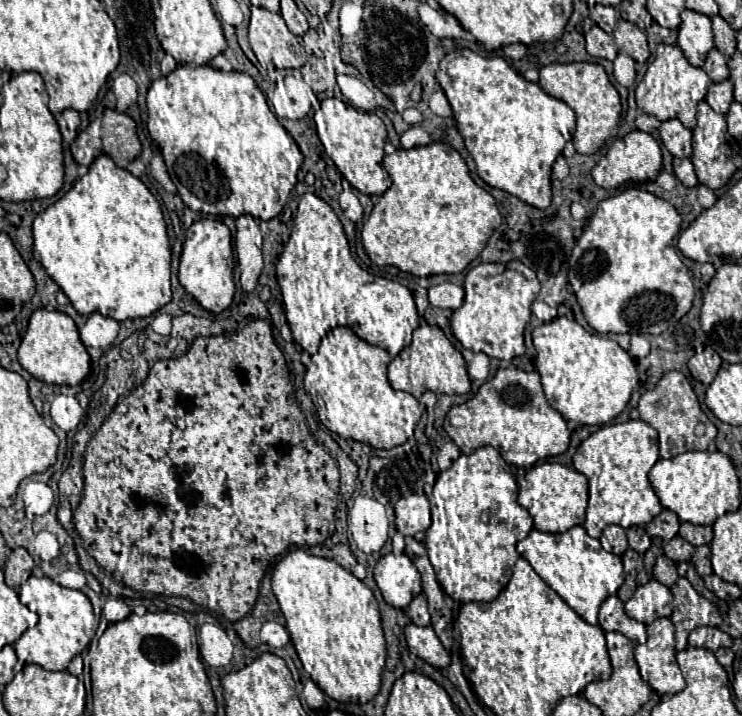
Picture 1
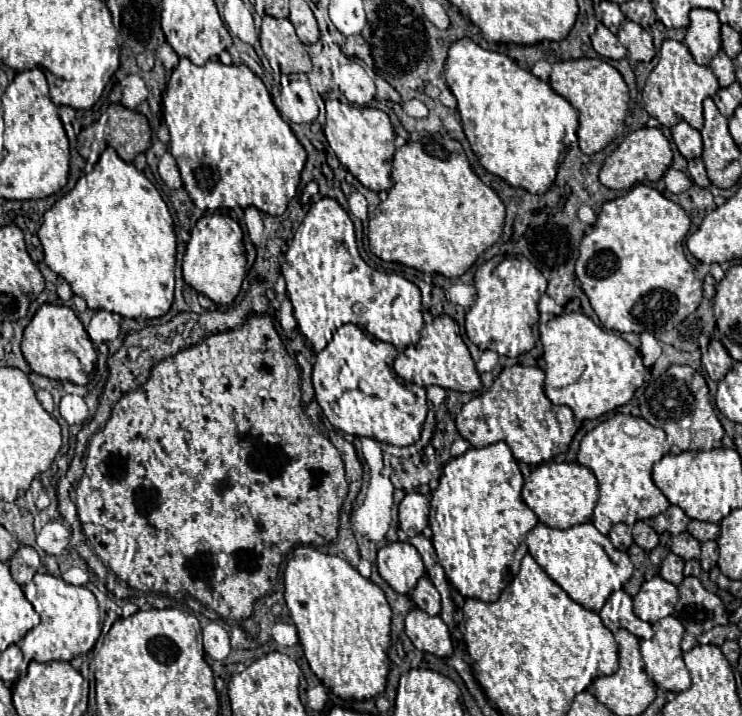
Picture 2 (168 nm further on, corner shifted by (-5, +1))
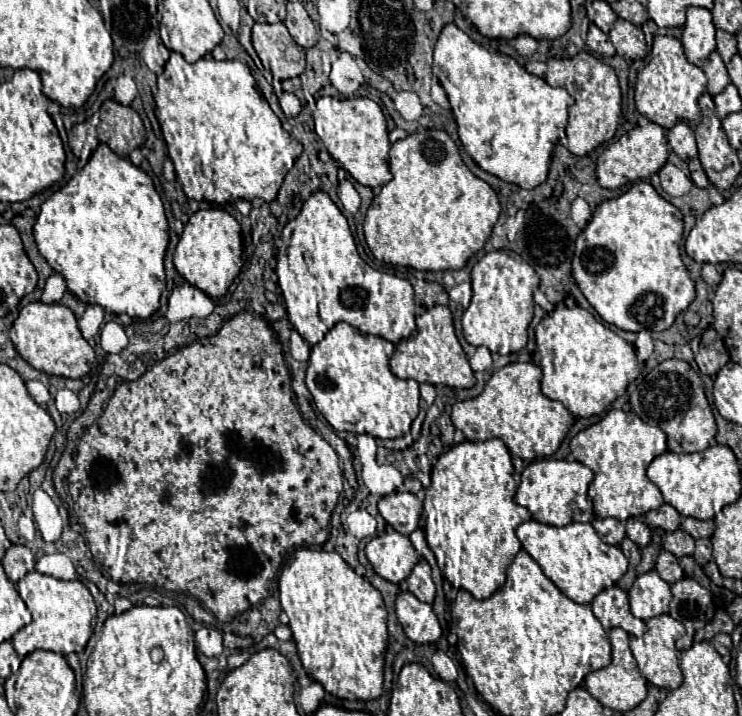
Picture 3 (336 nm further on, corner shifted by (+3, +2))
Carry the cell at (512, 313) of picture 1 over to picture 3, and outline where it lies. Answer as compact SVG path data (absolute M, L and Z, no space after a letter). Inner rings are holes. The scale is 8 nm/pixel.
M494 250L480 258L472 270L472 302L462 314L462 334L466 342L472 346L486 346L490 352L498 354L512 354L522 350L528 340L528 324L534 316L532 294L538 282L540 278L534 272L534 268L512 250Z

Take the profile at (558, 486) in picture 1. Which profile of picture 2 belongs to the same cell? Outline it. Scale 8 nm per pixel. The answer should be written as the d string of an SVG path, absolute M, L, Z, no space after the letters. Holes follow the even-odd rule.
M548 461L538 465L530 473L528 481L522 487L522 499L536 513L540 523L556 529L570 529L592 519L592 511L598 501L598 481L588 467L582 467L578 463Z

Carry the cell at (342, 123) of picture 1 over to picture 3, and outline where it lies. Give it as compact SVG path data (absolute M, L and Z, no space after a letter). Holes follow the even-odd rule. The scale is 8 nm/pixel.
M324 96L316 102L314 110L314 124L316 134L328 148L330 156L352 174L354 180L358 180L364 186L384 186L390 182L390 166L388 166L388 130L386 130L386 118L382 108L372 98L332 98Z

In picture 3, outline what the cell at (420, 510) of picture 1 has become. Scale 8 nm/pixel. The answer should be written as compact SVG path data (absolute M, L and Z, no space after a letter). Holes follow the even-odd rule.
M396 492L396 494L380 498L378 512L396 532L408 536L410 532L418 528L422 502L410 492Z

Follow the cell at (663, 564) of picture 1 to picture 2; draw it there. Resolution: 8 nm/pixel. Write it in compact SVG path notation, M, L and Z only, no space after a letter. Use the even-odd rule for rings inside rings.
M670 553L670 555L662 561L660 577L666 579L666 581L670 581L670 583L674 583L674 585L680 585L680 581L684 579L682 569L684 569L684 561L682 561L678 555Z

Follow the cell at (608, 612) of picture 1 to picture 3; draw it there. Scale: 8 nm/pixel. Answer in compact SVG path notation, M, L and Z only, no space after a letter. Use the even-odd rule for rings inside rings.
M618 586L602 590L592 600L590 606L592 606L594 616L604 626L604 630L612 630L618 626L618 628L624 628L630 636L642 636L646 632L644 620L632 616L630 604L628 604L628 594Z

